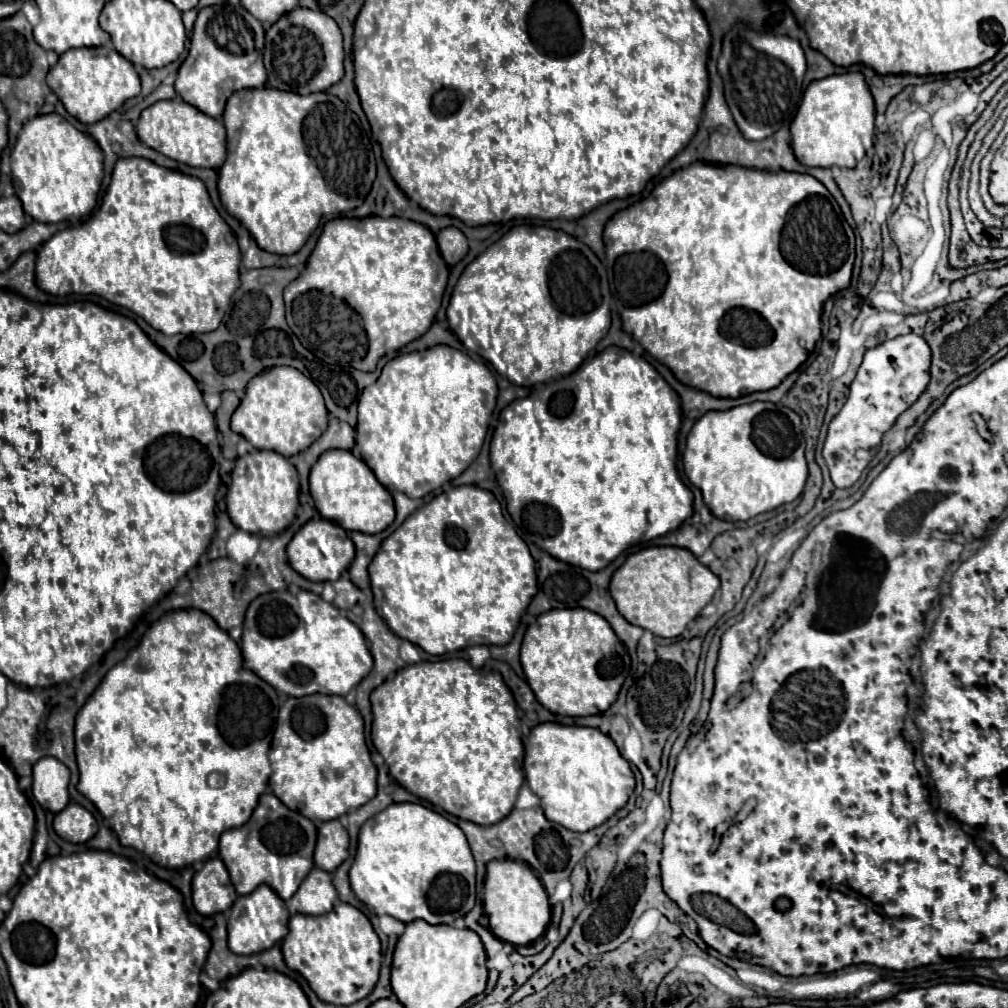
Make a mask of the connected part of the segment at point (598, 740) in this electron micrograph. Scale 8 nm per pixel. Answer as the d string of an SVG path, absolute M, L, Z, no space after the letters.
M537 724L525 742L523 768L527 784L539 796L545 816L573 832L587 832L603 824L625 806L635 788L629 762L619 754L615 742L601 730L587 726Z

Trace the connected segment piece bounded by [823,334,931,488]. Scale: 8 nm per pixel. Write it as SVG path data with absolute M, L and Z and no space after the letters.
M897 336L865 352L859 372L851 382L849 398L829 424L823 446L823 458L837 488L851 488L861 478L867 464L875 458L885 432L889 432L897 418L919 400L919 396L927 390L929 380L931 348L923 336Z

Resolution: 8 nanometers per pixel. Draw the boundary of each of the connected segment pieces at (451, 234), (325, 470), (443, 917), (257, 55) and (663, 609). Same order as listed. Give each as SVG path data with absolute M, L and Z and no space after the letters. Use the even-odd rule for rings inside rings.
M449 226L449 228L443 228L439 234L437 234L437 244L439 244L439 250L441 250L441 256L443 260L453 266L457 264L465 254L467 254L467 238L465 234L455 228L455 226Z
M349 450L323 452L321 460L317 460L317 464L313 466L309 488L319 514L325 520L341 524L341 528L345 530L377 534L395 520L395 504L391 494L385 486L379 484L369 466Z
M401 802L401 804L391 804L389 808L385 808L383 812L379 812L377 816L369 818L359 832L359 842L357 842L357 852L355 852L355 860L353 866L349 870L349 882L351 882L351 890L357 894L357 898L361 902L365 902L367 906L371 906L375 910L377 916L381 914L389 914L401 922L413 922L417 918L429 922L429 924L453 924L455 918L465 916L473 904L475 904L475 860L471 854L471 846L465 838L465 834L461 832L459 826L455 826L453 822L449 822L447 818L443 818L441 814L437 814L435 810L423 806L423 804L413 804L413 802Z
M231 4L203 8L195 20L189 54L175 80L177 94L207 116L221 118L225 102L233 92L265 86L267 72L263 66L263 44L263 26L245 8L235 8Z
M649 546L631 554L625 564L615 570L609 592L625 620L655 636L675 638L701 612L701 608L711 602L717 588L719 578L687 548Z

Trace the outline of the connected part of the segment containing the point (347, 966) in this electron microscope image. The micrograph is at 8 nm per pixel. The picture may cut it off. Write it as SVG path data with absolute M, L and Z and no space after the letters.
M345 902L335 904L331 912L321 914L321 916L293 914L289 918L289 934L285 936L281 950L283 950L287 966L291 970L297 970L315 990L315 994L323 1002L329 1002L329 1004L353 1004L357 1000L363 1000L375 988L377 978L379 978L379 968L381 968L379 936L375 934L369 918L361 910Z

